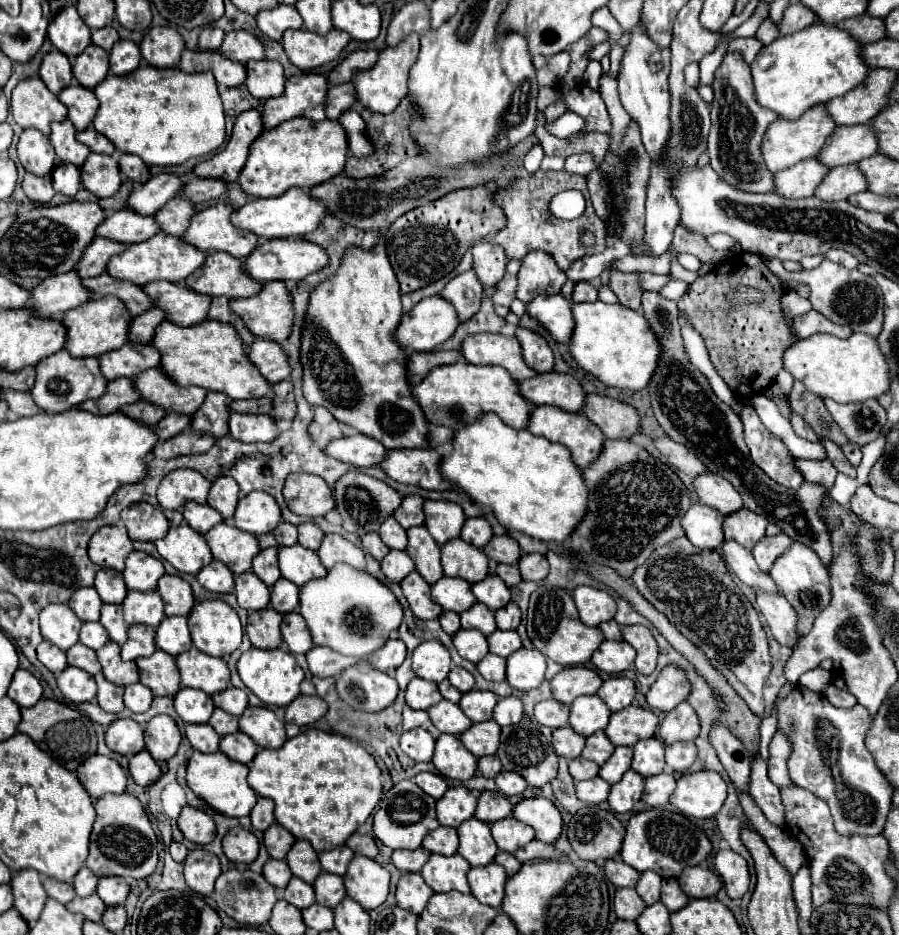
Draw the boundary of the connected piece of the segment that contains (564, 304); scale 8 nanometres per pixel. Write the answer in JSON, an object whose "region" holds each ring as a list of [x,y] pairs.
{"region":[[[554,294],[554,296],[536,298],[536,302],[530,302],[526,310],[530,316],[542,322],[542,326],[550,332],[550,336],[556,342],[568,344],[574,330],[572,306],[574,306],[572,300],[566,300],[562,294]]]}

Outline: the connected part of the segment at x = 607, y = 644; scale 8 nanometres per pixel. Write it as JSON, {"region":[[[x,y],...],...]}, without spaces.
{"region":[[[604,640],[592,654],[592,664],[596,666],[596,670],[602,670],[606,674],[620,674],[632,666],[634,656],[636,652],[628,642]]]}

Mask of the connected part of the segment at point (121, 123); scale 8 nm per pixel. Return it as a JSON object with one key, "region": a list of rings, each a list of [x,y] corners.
{"region":[[[146,64],[136,68],[132,74],[110,74],[94,88],[94,94],[100,102],[98,112],[94,116],[94,128],[104,134],[116,146],[116,150],[120,150],[122,154],[136,154],[148,166],[182,164],[188,158],[198,158],[208,152],[214,152],[224,142],[224,110],[212,72],[186,74],[178,68],[160,70]]]}

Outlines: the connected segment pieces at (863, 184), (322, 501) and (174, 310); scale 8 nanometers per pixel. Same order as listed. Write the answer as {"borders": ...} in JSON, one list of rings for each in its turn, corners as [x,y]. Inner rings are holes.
{"borders":[[[[846,164],[830,170],[822,186],[816,190],[816,196],[834,202],[834,200],[846,200],[848,196],[864,190],[868,190],[868,180],[864,178],[858,164]]],[[[290,474],[284,484],[284,500],[294,514],[324,516],[334,508],[334,496],[328,484],[314,474]]],[[[160,280],[144,286],[146,294],[156,302],[158,308],[166,312],[166,318],[180,326],[194,326],[208,318],[212,296],[190,290],[176,282]]]]}

